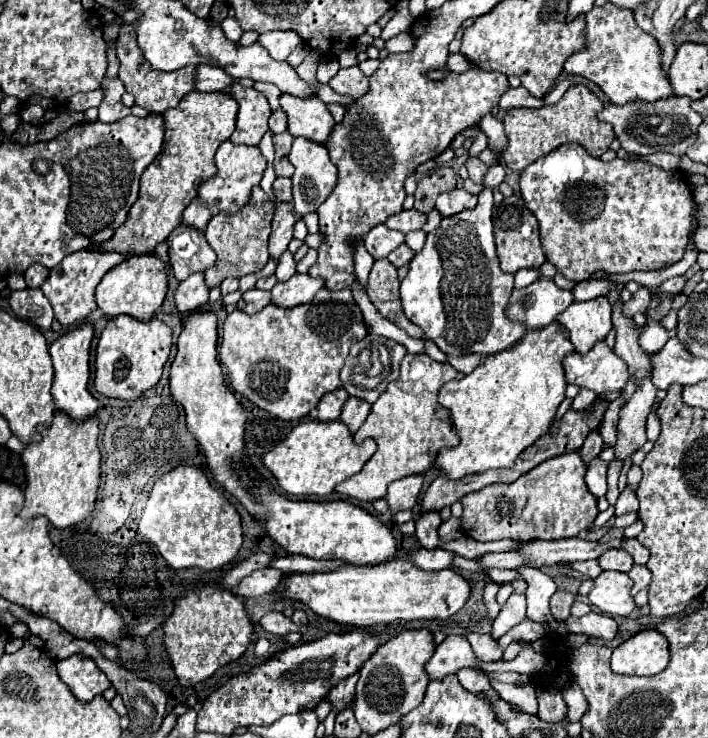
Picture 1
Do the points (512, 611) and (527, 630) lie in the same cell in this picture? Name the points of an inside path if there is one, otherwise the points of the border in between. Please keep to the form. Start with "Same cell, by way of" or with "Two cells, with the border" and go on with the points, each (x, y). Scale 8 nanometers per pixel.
Two cells, with the border (497, 640), (505, 632), (510, 631), (512, 627), (516, 627), (518, 623), (522, 623), (527, 618)

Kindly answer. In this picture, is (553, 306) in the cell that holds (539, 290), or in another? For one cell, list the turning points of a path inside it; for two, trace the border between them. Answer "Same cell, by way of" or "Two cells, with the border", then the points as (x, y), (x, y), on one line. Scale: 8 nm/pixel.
Same cell, by way of (547, 299)

